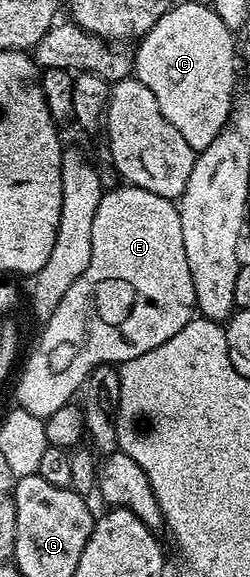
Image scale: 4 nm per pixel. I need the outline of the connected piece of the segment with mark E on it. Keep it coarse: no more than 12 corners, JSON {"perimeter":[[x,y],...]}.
{"perimeter":[[114,185],[92,261],[41,324],[17,406],[103,365],[195,318],[175,200]]}

